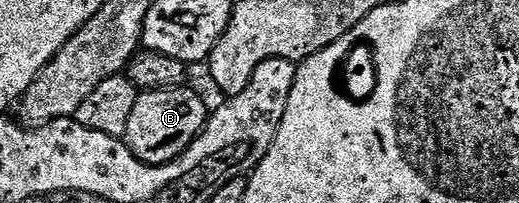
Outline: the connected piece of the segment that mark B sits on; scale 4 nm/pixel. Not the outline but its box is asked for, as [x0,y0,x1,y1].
[123,85,210,167]

